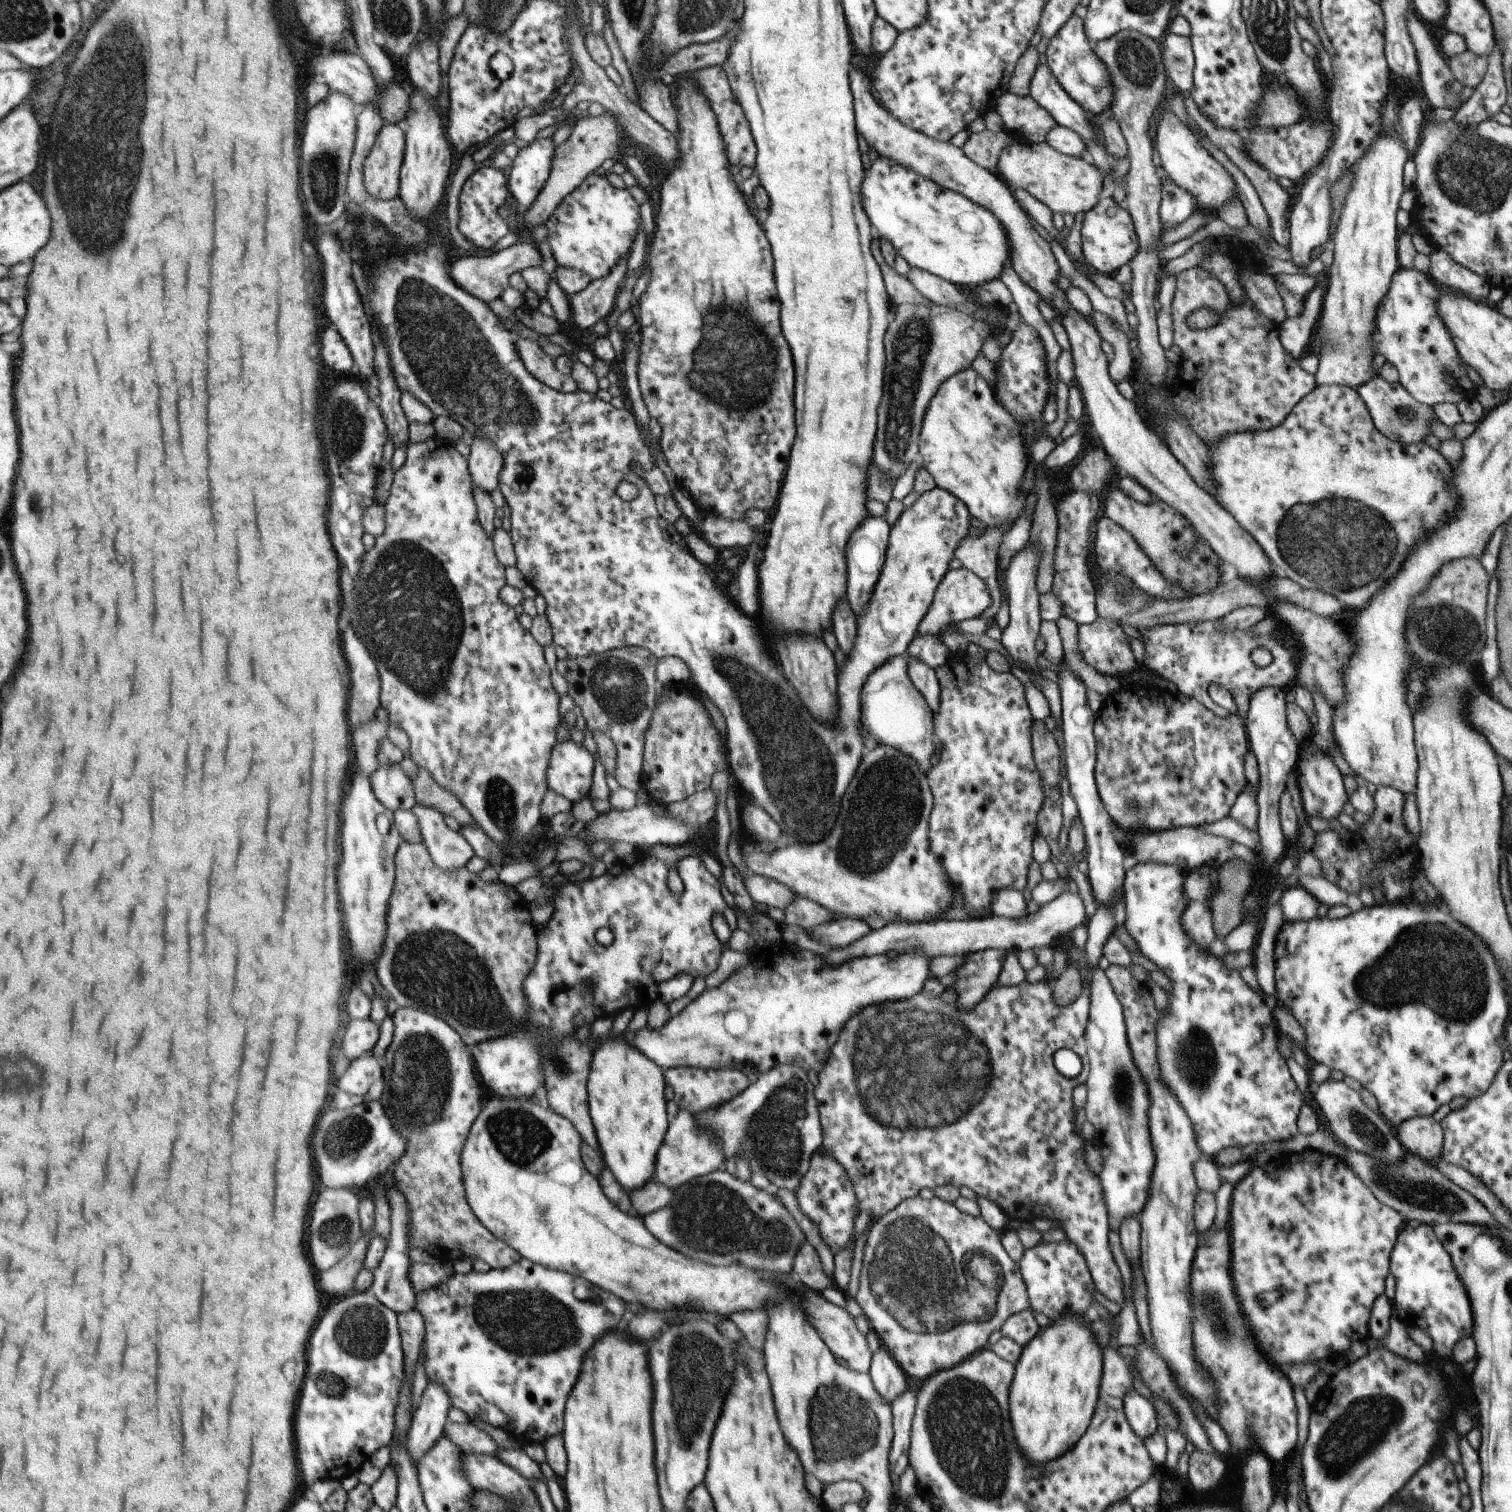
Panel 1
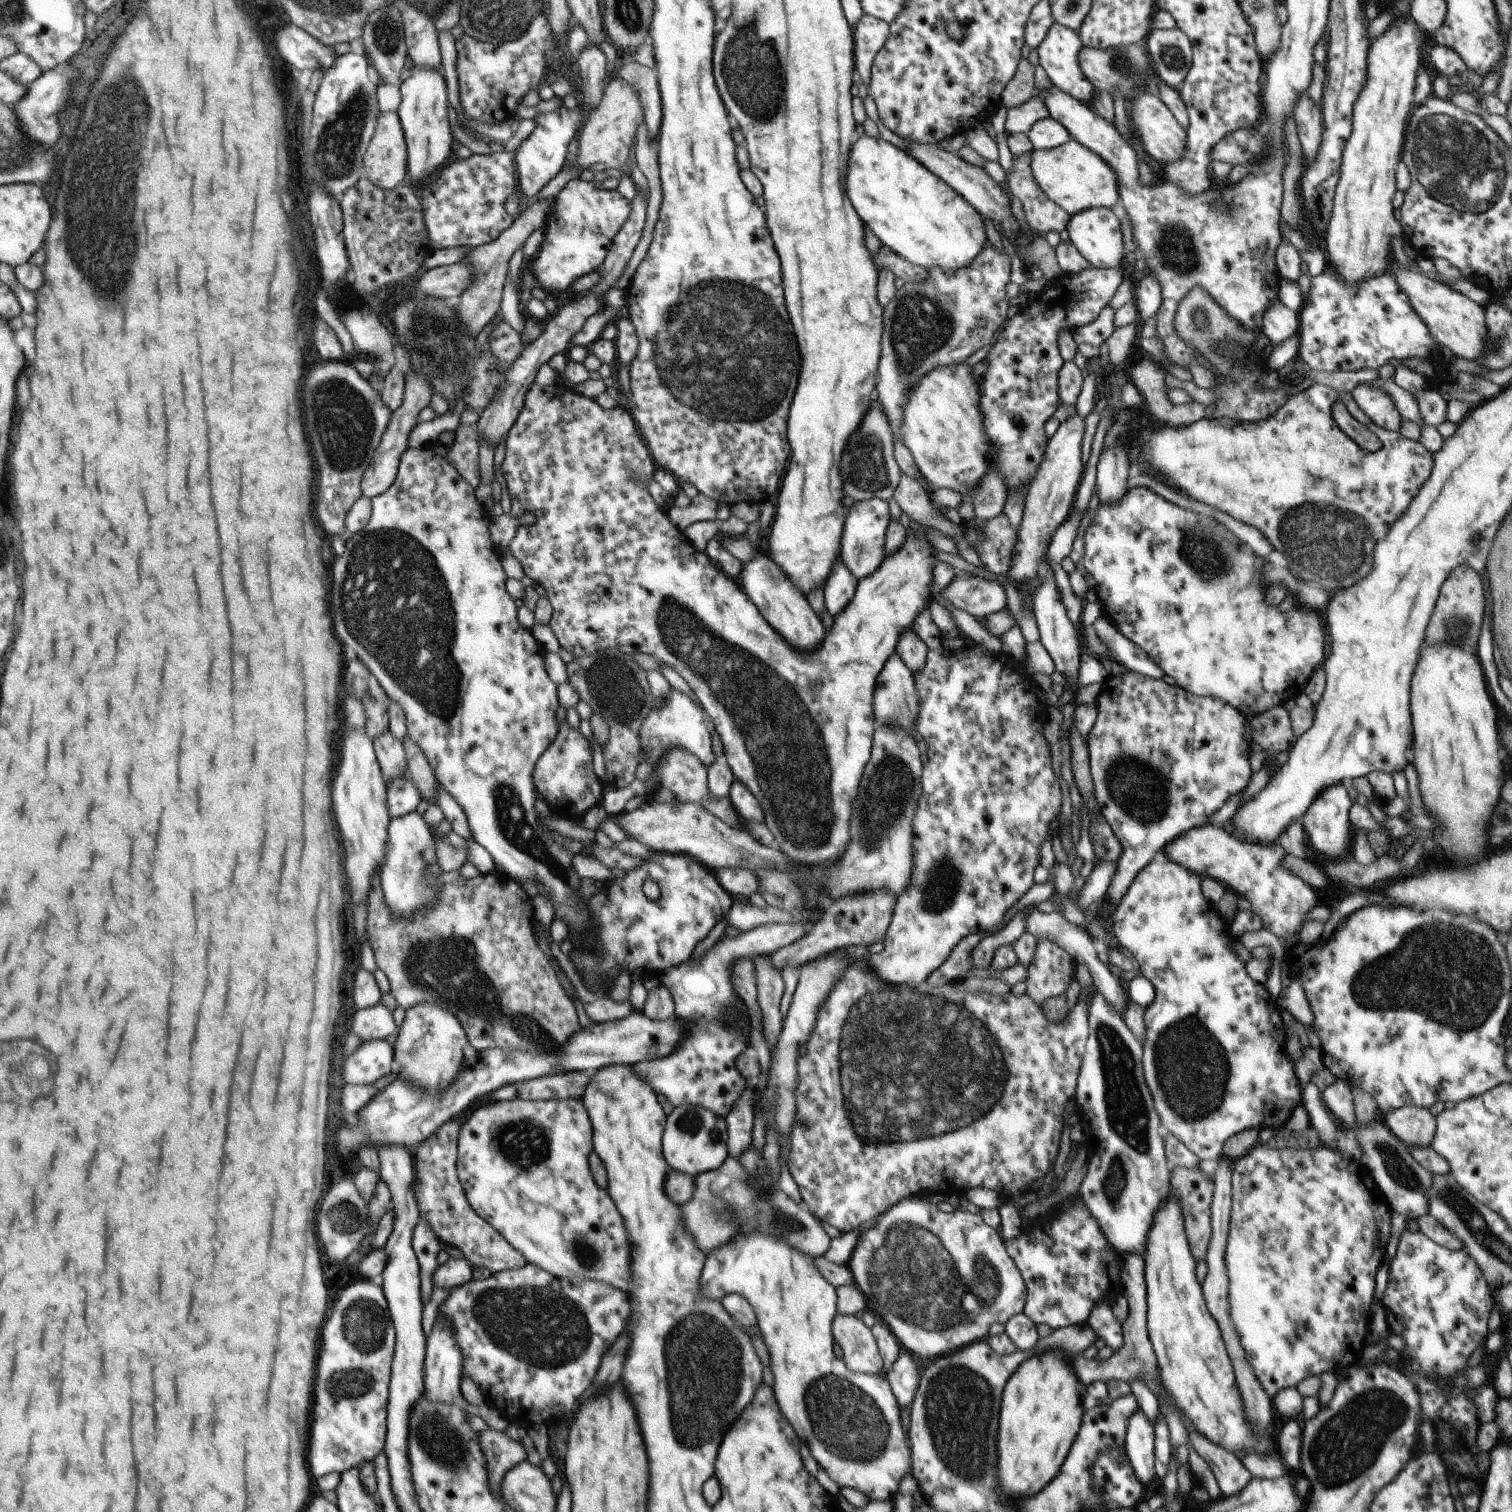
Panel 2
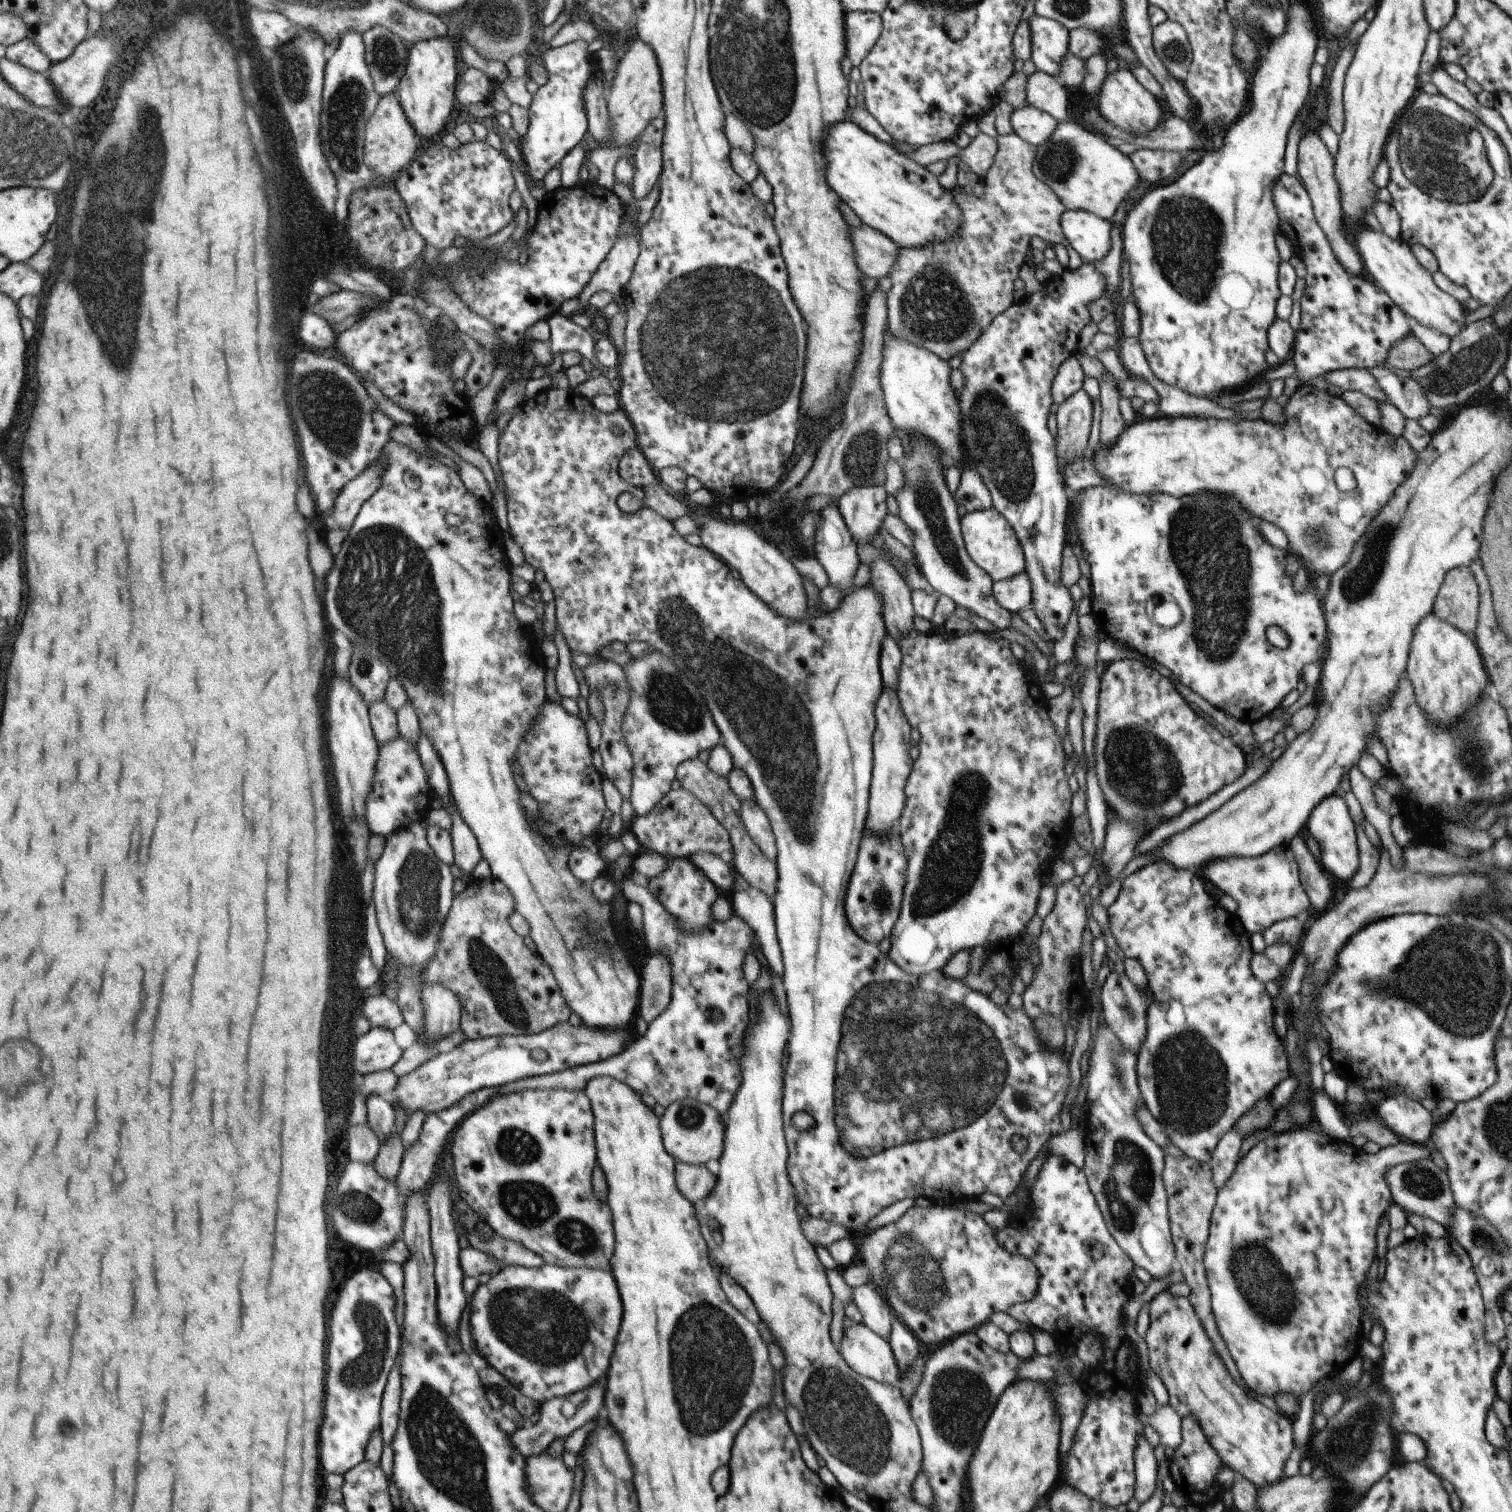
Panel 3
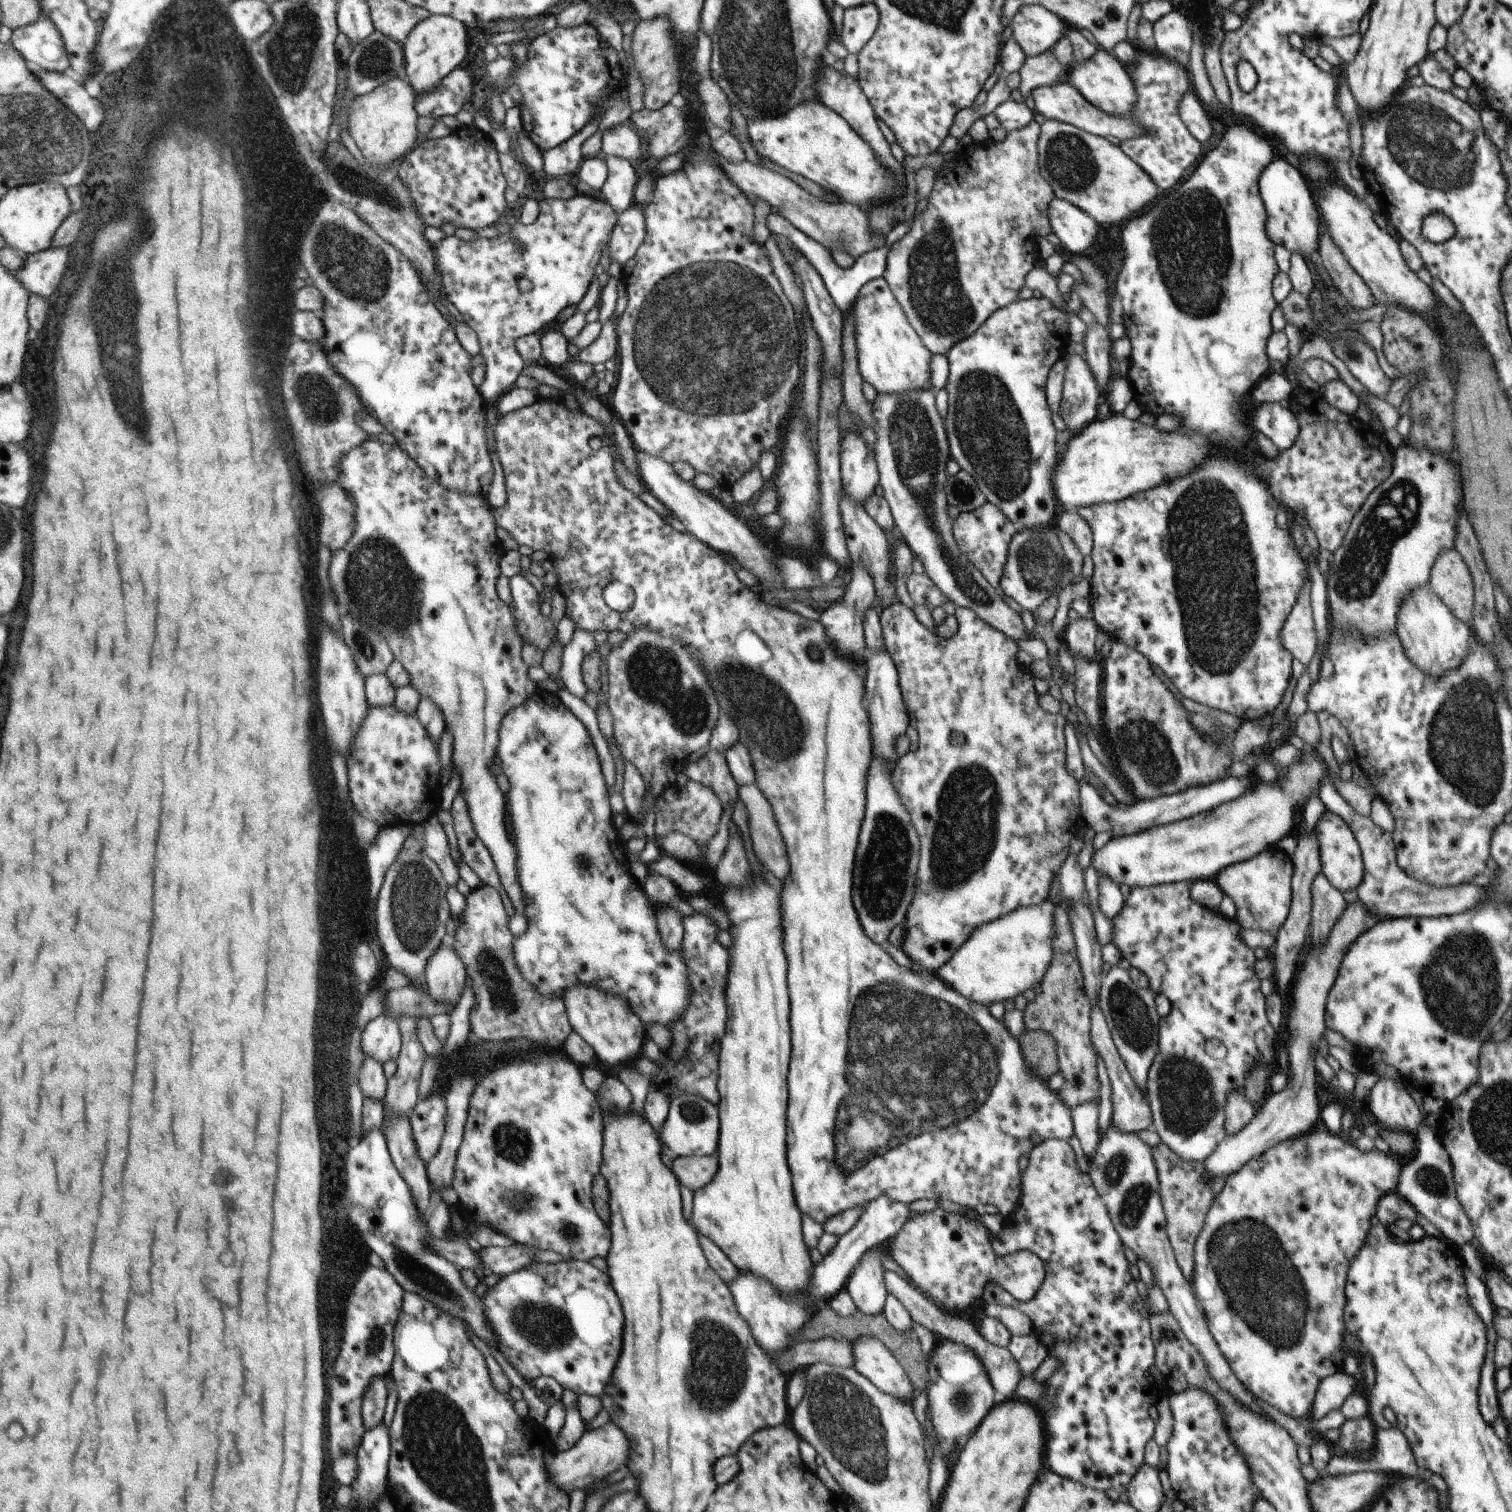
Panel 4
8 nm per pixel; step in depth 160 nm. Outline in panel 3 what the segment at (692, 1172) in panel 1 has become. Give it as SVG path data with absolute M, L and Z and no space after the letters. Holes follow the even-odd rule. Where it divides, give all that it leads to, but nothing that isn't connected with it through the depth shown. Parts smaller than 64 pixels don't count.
M685 1098L685 1100L678 1100L672 1102L663 1115L660 1117L660 1135L662 1138L662 1145L665 1152L674 1160L688 1165L703 1165L707 1160L717 1160L721 1156L723 1150L724 1137L724 1117L720 1115L713 1107L697 1102L693 1099Z

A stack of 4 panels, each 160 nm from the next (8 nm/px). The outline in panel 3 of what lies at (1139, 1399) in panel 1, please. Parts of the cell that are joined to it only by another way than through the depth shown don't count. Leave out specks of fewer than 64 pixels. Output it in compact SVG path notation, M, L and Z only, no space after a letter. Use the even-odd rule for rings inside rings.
M1143 1434L1137 1435L1133 1451L1134 1462L1134 1495L1132 1496L1140 1504L1147 1500L1153 1490L1156 1481L1156 1462L1153 1455L1153 1447Z

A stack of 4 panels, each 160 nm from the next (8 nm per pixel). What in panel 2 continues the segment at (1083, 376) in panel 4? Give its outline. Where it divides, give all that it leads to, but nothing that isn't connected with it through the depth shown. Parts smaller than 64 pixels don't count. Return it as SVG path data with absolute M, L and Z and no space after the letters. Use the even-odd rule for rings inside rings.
M1076 414L1059 423L1055 432L1046 442L1045 452L1028 484L1024 499L1022 519L1016 528L1016 541L1013 545L1010 565L1006 575L1019 589L1024 581L1038 574L1045 557L1049 539L1054 530L1068 518L1078 488L1084 464L1081 463L1081 437L1083 436L1083 417Z

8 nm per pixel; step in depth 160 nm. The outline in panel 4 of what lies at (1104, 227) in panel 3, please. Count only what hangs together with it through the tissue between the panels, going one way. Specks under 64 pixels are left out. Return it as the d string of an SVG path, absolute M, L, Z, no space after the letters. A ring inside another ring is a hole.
M1054 196L1046 213L1052 233L1072 255L1080 255L1095 242L1099 224L1074 204Z

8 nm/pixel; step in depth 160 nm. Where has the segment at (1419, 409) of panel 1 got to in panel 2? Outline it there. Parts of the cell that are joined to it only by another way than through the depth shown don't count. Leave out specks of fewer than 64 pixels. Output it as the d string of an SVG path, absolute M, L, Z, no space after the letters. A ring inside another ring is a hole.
M1362 383L1354 386L1350 393L1357 406L1373 424L1397 432L1402 416L1395 408L1391 397L1382 388L1371 383Z

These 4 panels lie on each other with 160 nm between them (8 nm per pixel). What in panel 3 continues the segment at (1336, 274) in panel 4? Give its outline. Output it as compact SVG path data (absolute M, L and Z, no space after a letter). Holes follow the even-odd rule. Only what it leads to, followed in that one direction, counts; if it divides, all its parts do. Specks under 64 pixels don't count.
M1307 131L1298 143L1296 177L1299 179L1303 188L1307 191L1314 219L1321 227L1323 234L1329 241L1331 250L1337 259L1337 262L1352 275L1363 275L1362 262L1358 252L1351 241L1351 238L1343 230L1342 216L1340 213L1340 202L1338 195L1338 186L1333 176L1334 160L1329 155L1329 151L1321 138L1315 131Z

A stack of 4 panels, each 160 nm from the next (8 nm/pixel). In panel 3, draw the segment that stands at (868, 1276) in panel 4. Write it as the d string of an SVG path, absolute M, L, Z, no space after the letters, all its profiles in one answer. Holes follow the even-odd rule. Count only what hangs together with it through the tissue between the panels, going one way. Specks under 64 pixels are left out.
M873 1284L859 1285L852 1289L852 1302L862 1316L861 1322L870 1328L871 1332L887 1340L893 1312Z

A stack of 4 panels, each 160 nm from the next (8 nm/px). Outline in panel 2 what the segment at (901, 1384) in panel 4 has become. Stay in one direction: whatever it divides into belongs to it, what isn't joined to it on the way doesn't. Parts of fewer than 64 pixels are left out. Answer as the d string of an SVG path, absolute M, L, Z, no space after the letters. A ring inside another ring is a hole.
M836 1312L830 1329L835 1344L841 1349L842 1361L850 1371L883 1374L874 1336L861 1319Z

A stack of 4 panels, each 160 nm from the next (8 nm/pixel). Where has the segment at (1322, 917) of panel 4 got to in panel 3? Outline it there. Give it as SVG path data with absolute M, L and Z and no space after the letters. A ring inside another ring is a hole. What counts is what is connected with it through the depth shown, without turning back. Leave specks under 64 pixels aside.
M1295 835L1288 842L1293 858L1298 866L1300 885L1306 892L1311 906L1312 915L1317 915L1325 908L1331 906L1333 881L1331 877L1323 872L1319 863L1309 853L1301 836Z

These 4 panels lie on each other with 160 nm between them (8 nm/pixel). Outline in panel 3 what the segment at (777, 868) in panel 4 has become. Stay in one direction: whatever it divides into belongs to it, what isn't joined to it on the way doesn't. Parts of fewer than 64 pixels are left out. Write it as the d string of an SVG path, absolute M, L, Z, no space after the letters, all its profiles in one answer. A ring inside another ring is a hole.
M754 800L743 801L740 806L740 817L749 838L769 860L775 860L773 833L768 818L759 805Z

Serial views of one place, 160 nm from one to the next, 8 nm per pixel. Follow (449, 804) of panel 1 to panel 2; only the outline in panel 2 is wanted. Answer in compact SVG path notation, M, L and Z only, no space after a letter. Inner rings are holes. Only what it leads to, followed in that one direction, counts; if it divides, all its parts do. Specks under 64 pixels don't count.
M408 734L403 744L408 760L409 776L419 789L422 799L428 801L428 803L435 803L440 794L440 782L435 769L427 760L419 745L410 737L410 734Z

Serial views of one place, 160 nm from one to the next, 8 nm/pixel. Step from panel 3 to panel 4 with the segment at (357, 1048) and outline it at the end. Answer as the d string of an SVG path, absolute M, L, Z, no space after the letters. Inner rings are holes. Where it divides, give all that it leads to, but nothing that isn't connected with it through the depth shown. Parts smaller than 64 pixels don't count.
M385 1014L372 1020L360 1038L366 1056L382 1063L397 1061L402 1054L403 1043L401 1024Z

